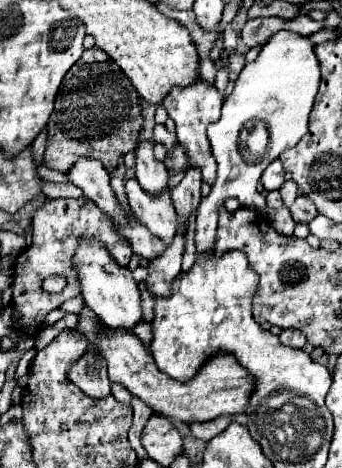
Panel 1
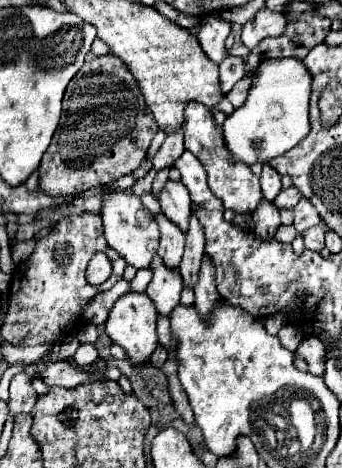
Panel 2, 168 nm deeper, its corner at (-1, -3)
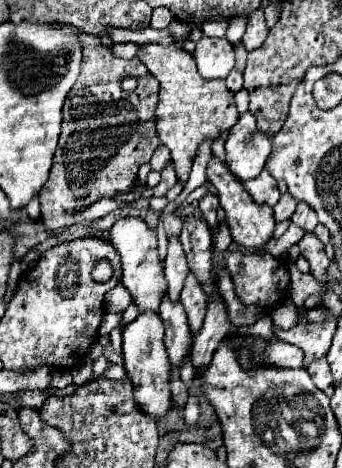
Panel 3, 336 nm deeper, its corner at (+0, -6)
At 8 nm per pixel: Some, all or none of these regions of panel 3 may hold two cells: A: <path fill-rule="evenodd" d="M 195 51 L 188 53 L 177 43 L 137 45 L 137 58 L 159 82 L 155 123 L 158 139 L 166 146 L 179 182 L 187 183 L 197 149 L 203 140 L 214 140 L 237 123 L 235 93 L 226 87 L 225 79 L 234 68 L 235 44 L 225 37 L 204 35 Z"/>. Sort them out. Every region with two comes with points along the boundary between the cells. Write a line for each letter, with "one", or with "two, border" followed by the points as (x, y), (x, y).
A: two, border (193, 54), (196, 68), (204, 78), (222, 78), (224, 80)

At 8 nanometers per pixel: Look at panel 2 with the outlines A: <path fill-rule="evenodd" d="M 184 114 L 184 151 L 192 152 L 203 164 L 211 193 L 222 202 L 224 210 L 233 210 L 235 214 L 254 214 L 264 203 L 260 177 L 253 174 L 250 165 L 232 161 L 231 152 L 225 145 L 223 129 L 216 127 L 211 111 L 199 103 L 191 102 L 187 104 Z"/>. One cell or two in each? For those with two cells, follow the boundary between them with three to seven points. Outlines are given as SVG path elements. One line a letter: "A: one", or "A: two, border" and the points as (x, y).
A: one

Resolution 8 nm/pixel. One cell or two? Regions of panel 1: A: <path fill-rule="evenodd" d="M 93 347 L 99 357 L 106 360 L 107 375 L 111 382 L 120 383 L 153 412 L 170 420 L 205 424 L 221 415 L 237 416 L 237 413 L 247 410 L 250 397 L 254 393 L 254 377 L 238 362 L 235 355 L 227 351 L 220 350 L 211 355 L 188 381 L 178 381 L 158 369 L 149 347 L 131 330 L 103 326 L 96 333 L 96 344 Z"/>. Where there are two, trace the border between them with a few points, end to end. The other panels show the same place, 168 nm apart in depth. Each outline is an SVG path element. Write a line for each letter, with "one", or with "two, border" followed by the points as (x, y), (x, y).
A: one

